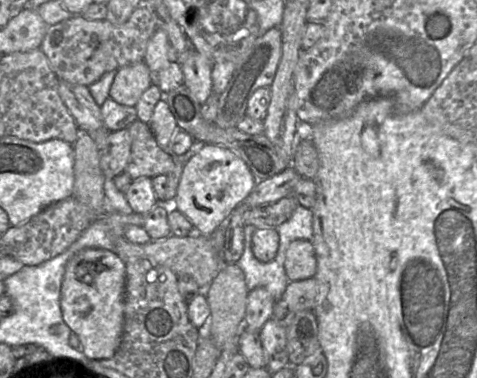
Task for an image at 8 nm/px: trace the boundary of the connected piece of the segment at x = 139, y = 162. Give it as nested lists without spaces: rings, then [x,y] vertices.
[[[137,119],[127,128],[132,144],[129,161],[123,172],[128,173],[132,181],[139,177],[167,175],[173,169],[176,158],[180,157],[175,157],[158,145],[149,123]]]

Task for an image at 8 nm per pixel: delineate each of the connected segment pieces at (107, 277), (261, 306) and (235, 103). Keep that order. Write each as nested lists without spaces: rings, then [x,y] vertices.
[[[99,248],[78,251],[66,264],[60,306],[64,322],[78,336],[82,352],[91,360],[108,359],[118,350],[124,328],[125,262],[114,252]]]
[[[263,287],[248,292],[244,327],[259,332],[264,324],[272,318],[275,301]]]
[[[274,27],[260,35],[248,51],[236,63],[236,70],[219,96],[219,104],[215,123],[221,128],[237,127],[237,124],[247,115],[248,101],[260,87],[270,87],[282,57],[281,27]]]

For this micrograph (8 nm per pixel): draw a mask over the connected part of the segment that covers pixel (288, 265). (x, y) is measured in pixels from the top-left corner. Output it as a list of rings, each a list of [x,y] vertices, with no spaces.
[[[297,239],[286,251],[285,271],[289,281],[295,282],[312,278],[317,272],[317,260],[311,241]]]

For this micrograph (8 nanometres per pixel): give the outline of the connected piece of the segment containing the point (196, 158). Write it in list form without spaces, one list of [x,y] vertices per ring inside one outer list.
[[[206,143],[184,163],[172,206],[191,221],[196,233],[211,236],[254,187],[254,175],[239,155],[224,146]]]

